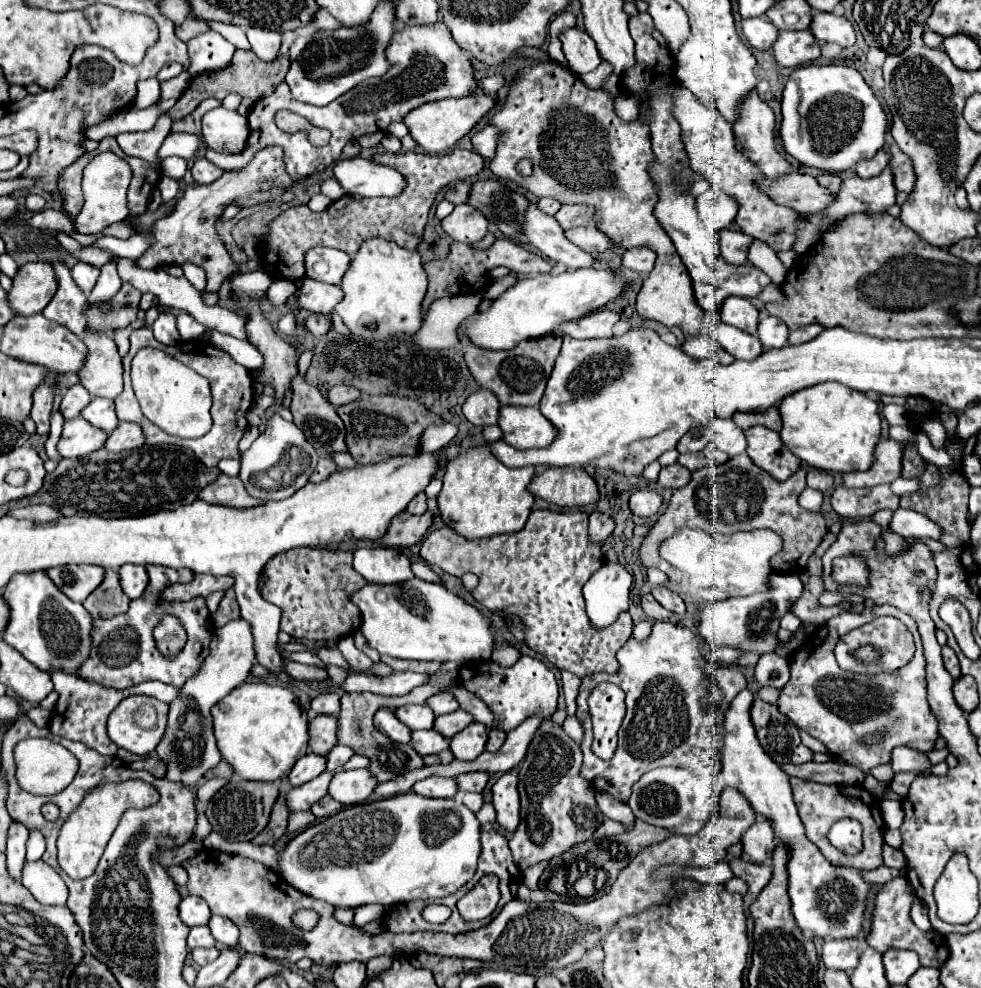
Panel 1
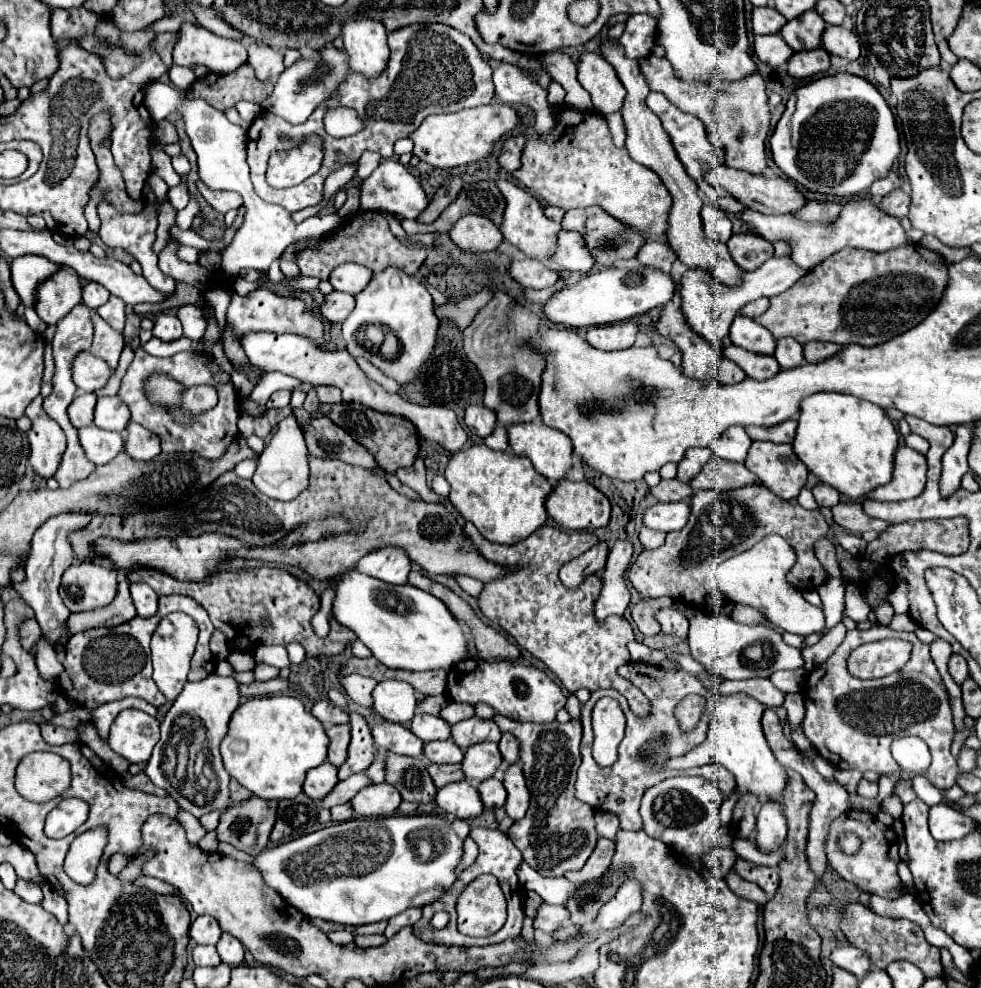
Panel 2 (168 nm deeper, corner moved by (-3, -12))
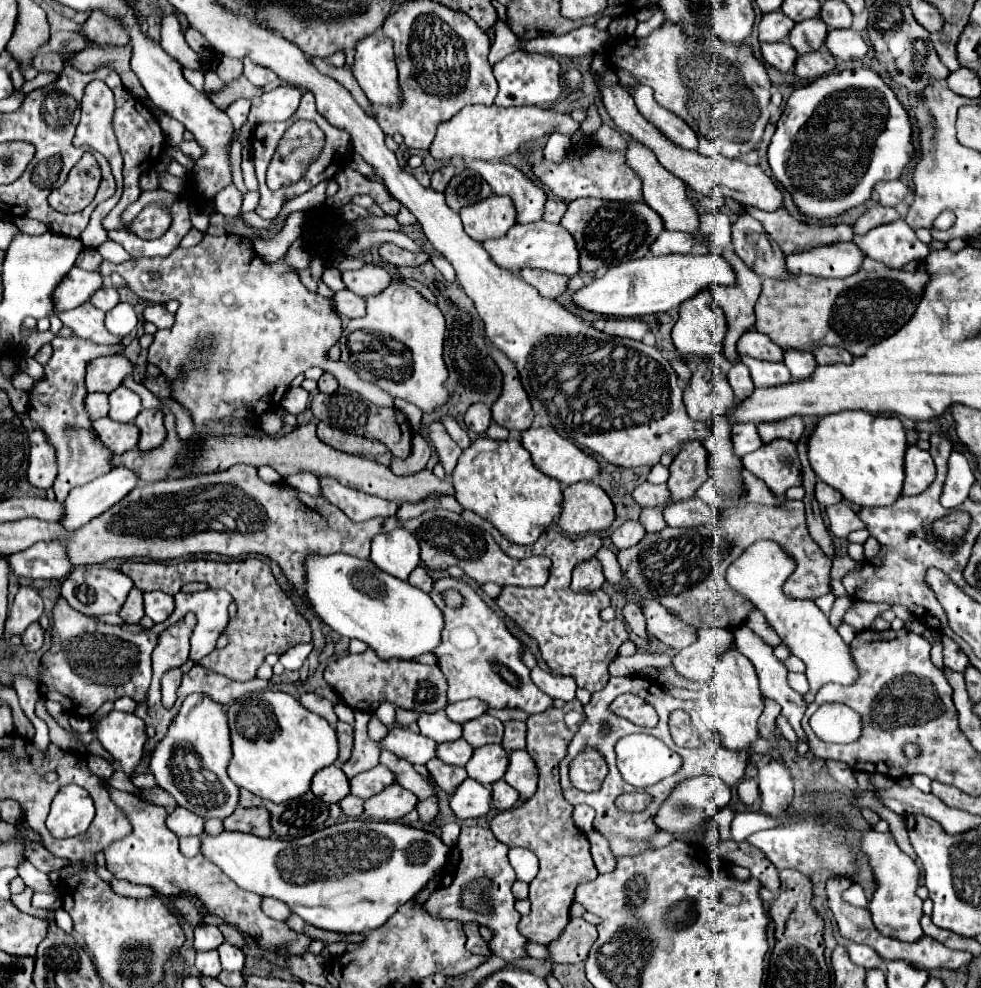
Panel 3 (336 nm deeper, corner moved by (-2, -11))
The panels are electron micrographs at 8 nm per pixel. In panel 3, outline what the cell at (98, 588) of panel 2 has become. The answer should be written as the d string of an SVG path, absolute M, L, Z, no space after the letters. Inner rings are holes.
M84 565L76 567L70 577L62 583L62 597L84 615L104 615L104 613L118 613L134 587L132 579L118 569L110 569L106 565Z

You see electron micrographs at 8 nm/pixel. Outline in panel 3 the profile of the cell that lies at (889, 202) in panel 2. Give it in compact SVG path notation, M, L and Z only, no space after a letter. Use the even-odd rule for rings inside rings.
M874 205L870 207L856 223L854 223L854 235L864 235L868 233L870 229L878 227L878 225L884 225L884 223L892 223L896 221L900 215L896 209L892 207L882 207L882 205Z

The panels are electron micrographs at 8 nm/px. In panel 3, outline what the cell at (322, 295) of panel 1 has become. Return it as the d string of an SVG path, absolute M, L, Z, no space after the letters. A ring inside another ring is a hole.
M348 289L338 291L336 297L334 297L334 303L336 303L338 313L340 315L346 315L350 319L366 315L366 299L364 297L358 297L356 293L352 293Z

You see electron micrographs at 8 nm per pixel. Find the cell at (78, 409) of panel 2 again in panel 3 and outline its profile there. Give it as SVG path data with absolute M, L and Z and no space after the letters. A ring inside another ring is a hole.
M88 393L88 397L86 397L86 407L88 407L92 419L106 417L108 411L110 411L108 393Z

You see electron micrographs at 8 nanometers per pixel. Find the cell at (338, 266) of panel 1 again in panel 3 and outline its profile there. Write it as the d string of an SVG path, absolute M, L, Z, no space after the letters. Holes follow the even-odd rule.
M372 263L364 265L358 271L344 271L342 279L350 291L354 291L356 295L362 295L362 297L380 295L392 283L390 273L384 267L378 267Z

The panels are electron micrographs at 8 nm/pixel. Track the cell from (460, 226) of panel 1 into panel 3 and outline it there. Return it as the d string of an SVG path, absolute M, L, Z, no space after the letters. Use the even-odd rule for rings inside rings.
M490 195L490 199L478 201L460 209L464 231L478 243L486 239L498 239L516 223L516 209L510 197Z

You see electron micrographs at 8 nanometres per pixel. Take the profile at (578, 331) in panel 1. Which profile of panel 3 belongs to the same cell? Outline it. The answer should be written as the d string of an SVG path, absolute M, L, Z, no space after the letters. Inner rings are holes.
M596 319L592 323L596 329L616 335L616 337L628 337L628 339L636 339L642 341L642 337L648 331L648 323L642 319Z

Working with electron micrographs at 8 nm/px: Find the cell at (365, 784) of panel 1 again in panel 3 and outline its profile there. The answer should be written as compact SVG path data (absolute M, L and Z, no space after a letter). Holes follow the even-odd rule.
M394 783L390 787L386 787L386 791L366 799L364 815L374 821L378 821L378 819L380 821L398 821L406 813L414 811L416 803L418 803L418 797L412 791Z

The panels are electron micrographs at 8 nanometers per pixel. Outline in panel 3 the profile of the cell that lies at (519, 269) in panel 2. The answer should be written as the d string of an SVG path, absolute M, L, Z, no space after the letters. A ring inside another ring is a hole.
M522 269L520 277L532 285L542 297L556 299L568 289L568 277L566 275L554 275L550 271L534 271L534 269Z

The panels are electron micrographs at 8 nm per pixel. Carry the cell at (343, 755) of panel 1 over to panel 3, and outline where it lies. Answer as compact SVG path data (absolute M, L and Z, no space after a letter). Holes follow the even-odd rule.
M356 711L356 733L354 733L354 751L352 751L352 757L346 761L346 765L342 767L342 771L346 773L348 779L356 777L358 773L366 771L366 769L372 769L376 767L380 761L380 747L368 739L368 733L366 733L366 725L370 721L370 715L362 713L362 711Z

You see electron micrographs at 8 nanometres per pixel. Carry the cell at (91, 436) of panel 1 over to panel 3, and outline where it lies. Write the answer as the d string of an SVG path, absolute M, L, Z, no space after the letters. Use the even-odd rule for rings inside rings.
M104 417L94 421L94 429L98 431L102 443L106 443L106 447L110 447L110 451L114 451L116 455L138 447L140 429L134 423L118 423L110 417Z

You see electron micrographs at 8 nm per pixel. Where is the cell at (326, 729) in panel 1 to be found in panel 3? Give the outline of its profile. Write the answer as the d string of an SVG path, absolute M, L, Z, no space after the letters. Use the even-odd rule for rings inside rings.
M338 721L336 723L336 733L338 733L338 743L340 743L340 757L338 757L338 765L346 763L352 755L352 745L354 745L354 727Z

